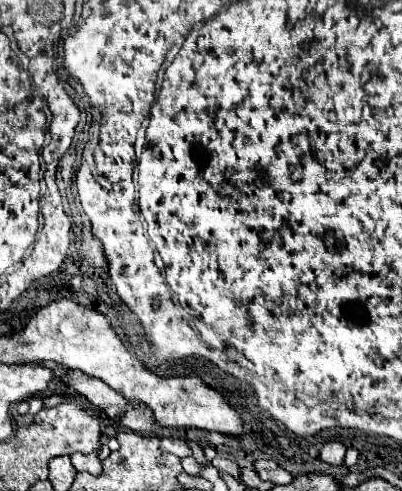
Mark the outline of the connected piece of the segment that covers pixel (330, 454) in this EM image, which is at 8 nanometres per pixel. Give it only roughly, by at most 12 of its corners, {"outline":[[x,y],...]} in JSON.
{"outline":[[328,442],[320,458],[326,464],[340,466],[346,446],[342,442]]}

